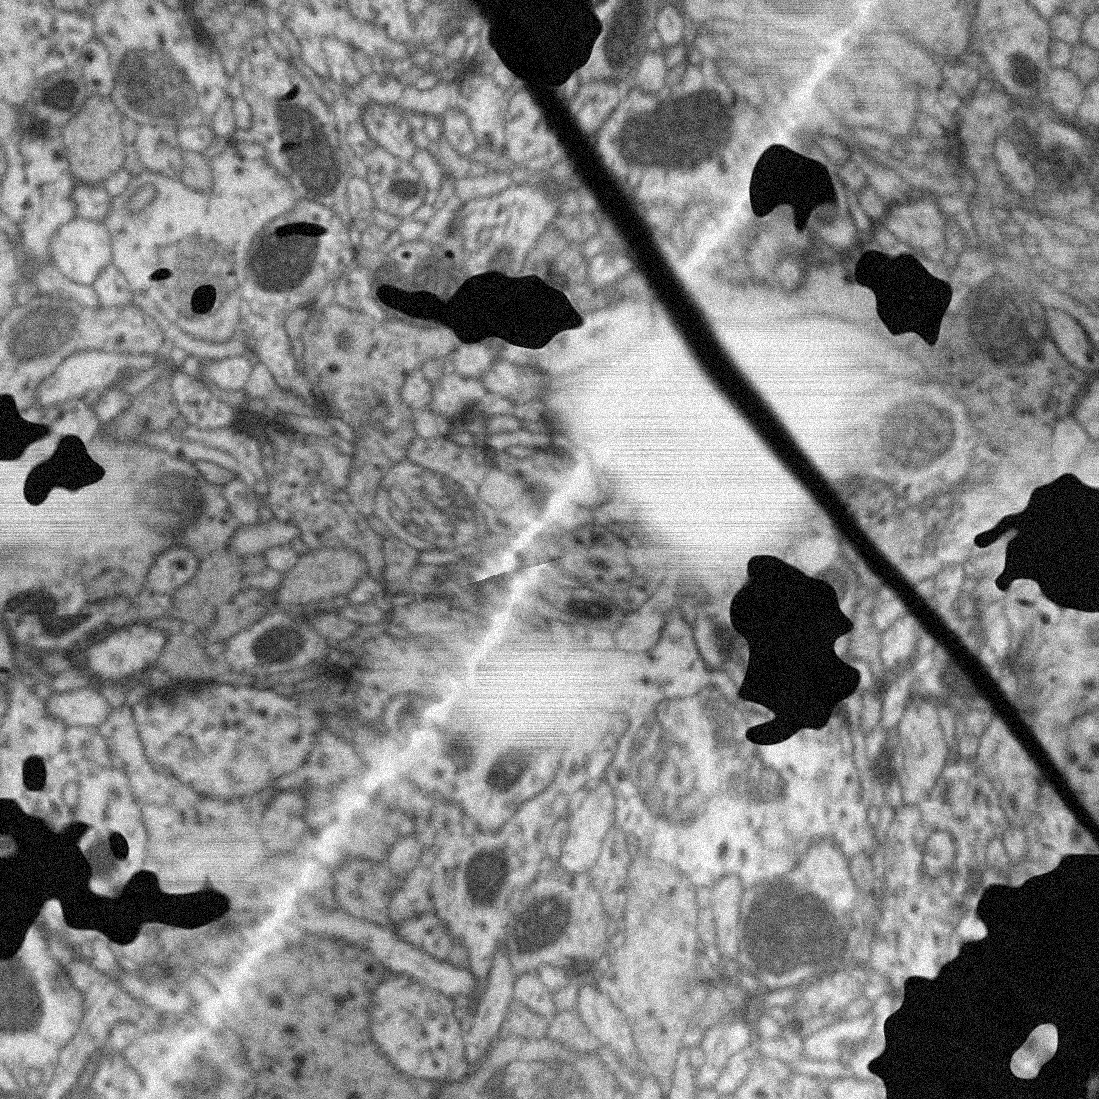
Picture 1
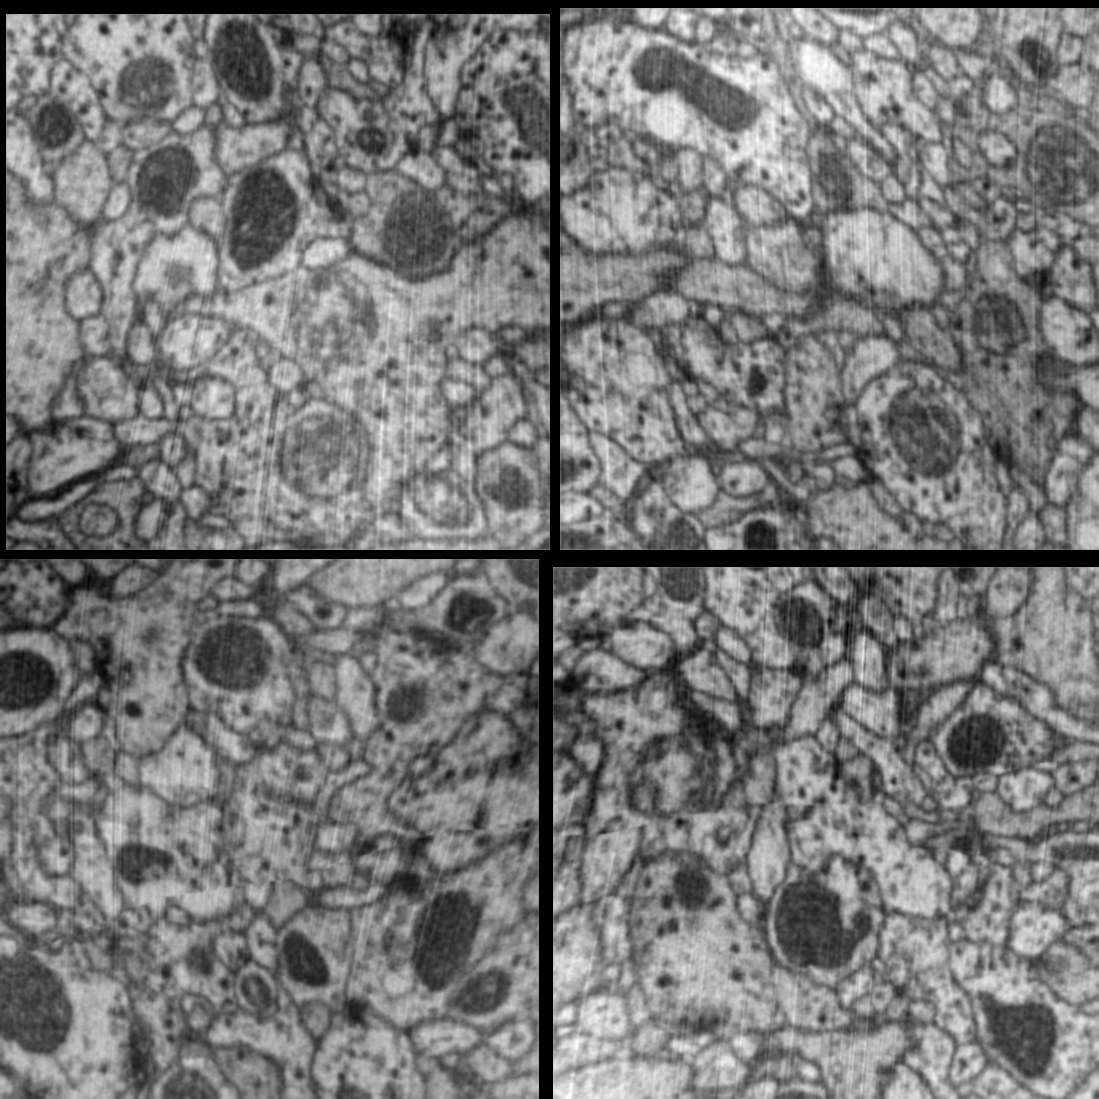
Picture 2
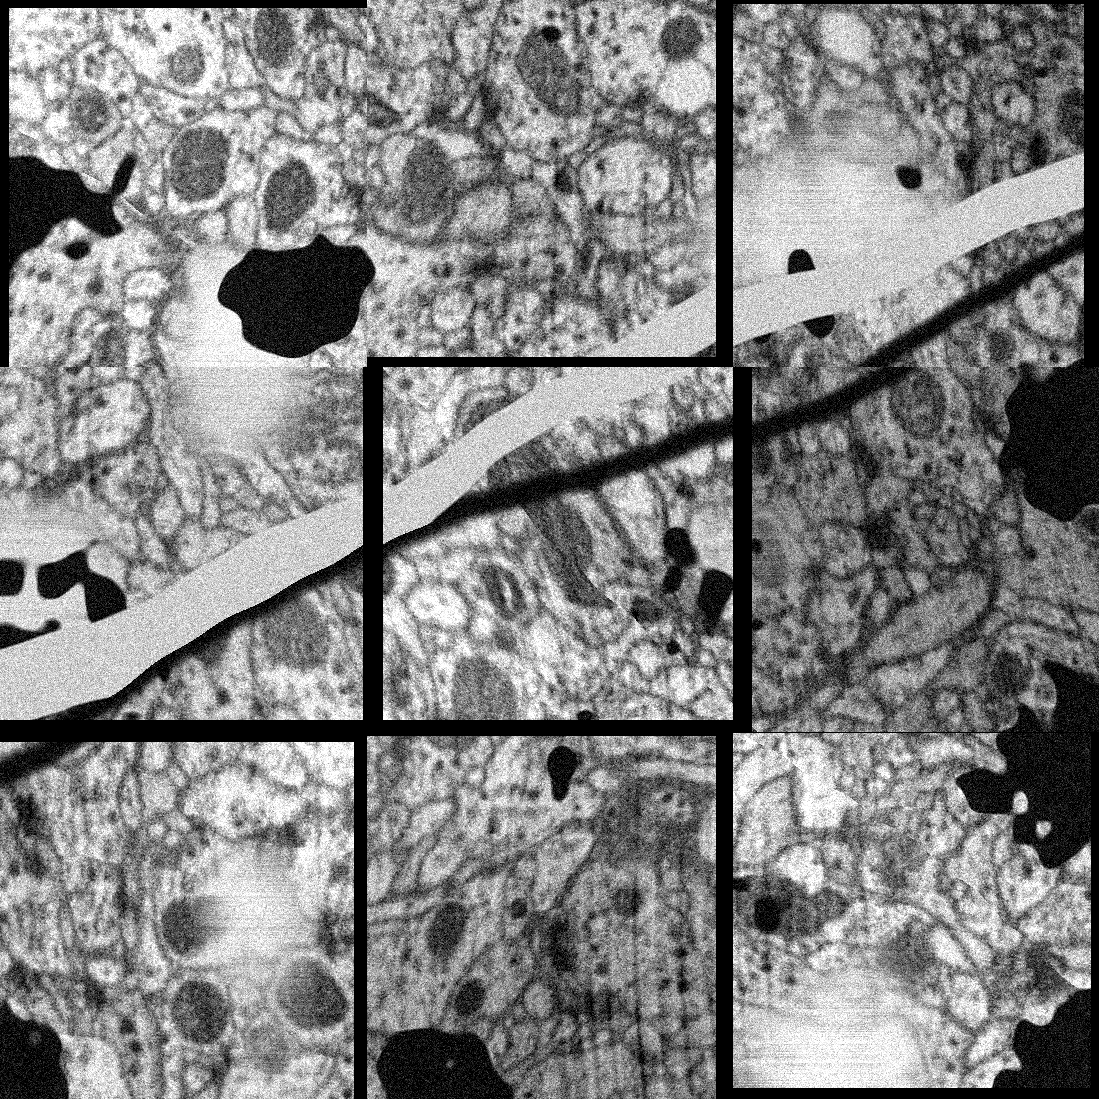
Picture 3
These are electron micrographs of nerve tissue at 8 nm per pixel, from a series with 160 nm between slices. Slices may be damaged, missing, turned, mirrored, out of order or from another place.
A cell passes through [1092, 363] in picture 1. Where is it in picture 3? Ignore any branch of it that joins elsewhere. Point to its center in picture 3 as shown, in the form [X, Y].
[1043, 307]

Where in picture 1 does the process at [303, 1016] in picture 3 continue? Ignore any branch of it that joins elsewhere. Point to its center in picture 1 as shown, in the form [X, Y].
[364, 887]

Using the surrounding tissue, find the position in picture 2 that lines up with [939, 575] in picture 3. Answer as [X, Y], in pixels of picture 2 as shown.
[931, 623]

